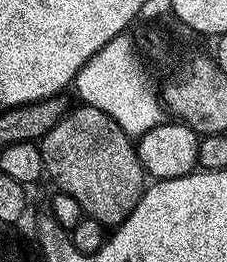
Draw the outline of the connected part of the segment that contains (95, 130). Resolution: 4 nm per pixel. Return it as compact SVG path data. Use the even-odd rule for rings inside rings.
M88 106L66 111L65 117L39 142L43 154L45 176L53 179L56 191L71 194L79 202L82 213L102 226L124 222L139 206L139 198L147 187L147 177L137 158L134 141L103 110Z

